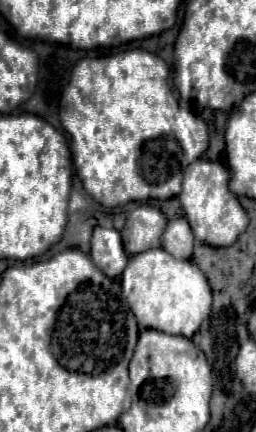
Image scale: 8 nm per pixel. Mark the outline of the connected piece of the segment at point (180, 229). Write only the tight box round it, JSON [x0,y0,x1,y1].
[162,218,194,260]

